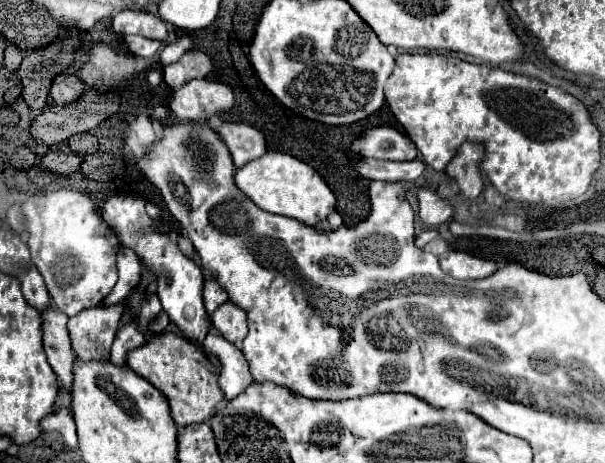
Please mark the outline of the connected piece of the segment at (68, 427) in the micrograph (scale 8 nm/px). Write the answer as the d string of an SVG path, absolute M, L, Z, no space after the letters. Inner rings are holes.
M58 409L56 413L50 413L42 421L44 431L58 431L64 437L64 443L68 447L78 447L78 437L76 437L76 425L72 419L72 413L68 409Z

